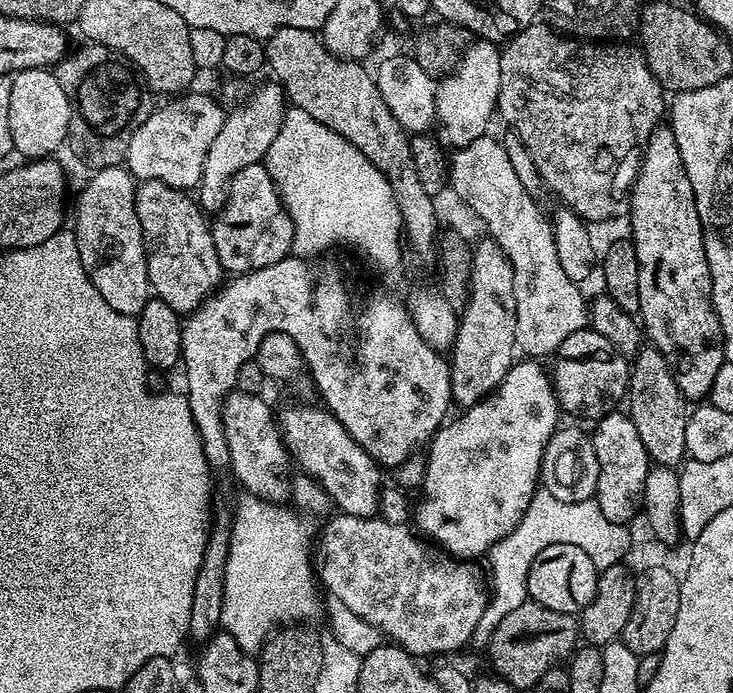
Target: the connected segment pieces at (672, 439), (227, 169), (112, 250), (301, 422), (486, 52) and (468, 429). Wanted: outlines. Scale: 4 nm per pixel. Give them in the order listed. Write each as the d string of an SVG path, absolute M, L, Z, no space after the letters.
M653 346L641 348L630 364L626 414L638 429L642 446L646 446L648 459L653 465L676 466L685 459L689 411L690 401L682 394L666 358Z
M269 82L261 88L254 89L245 104L238 105L233 112L229 111L225 115L222 130L215 135L209 153L206 154L205 166L198 185L198 203L205 213L218 214L222 211L224 203L228 201L230 182L234 174L242 170L242 166L259 164L267 157L274 138L278 138L278 130L282 130L285 111L284 88L278 83Z
M127 167L98 168L84 184L76 200L74 235L78 254L94 290L114 306L118 314L139 317L152 292L144 249L144 234L136 209L138 180Z
M292 404L289 408L279 409L278 423L280 435L284 437L287 455L293 461L300 463L299 471L311 476L323 488L329 501L336 504L341 513L346 516L366 518L376 516L380 510L381 465L373 460L372 455L334 418L331 412L323 406L315 408L312 404Z
M477 39L464 53L459 69L437 83L436 118L439 127L444 127L443 139L449 145L452 143L453 149L465 148L489 131L488 123L492 120L492 112L494 116L497 111L500 93L500 54L501 49L493 41Z
M524 358L513 363L512 369L491 396L463 409L457 420L449 419L430 441L424 466L424 497L417 508L415 505L414 524L416 520L415 527L425 537L433 536L437 540L435 543L449 556L483 557L493 544L506 538L506 534L510 534L518 522L522 522L532 496L538 490L544 448L556 433L562 417L558 393L549 369L544 369L540 364L543 363L536 358Z

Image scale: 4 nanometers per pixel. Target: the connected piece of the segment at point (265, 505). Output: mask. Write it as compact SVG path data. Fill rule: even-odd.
M241 496L241 500L235 501L234 504L220 623L223 631L229 632L244 652L256 654L276 629L292 626L297 622L312 622L319 612L321 615L321 589L318 587L318 577L314 571L314 532L312 536L311 526L298 513L284 508L288 506L281 506L257 496Z

